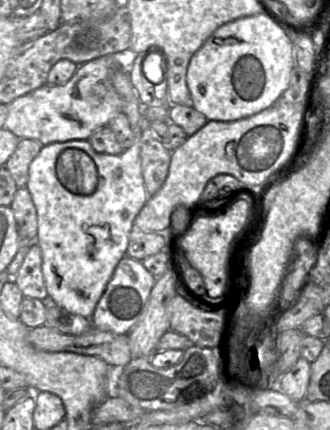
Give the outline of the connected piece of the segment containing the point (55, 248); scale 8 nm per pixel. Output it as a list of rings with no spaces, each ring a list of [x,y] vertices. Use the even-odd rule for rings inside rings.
[[[140,139],[121,154],[96,152],[88,140],[70,140],[42,146],[28,169],[25,187],[37,211],[36,243],[42,253],[42,273],[48,297],[68,312],[91,319],[119,261],[126,256],[134,220],[145,205],[146,191],[141,169]]]

